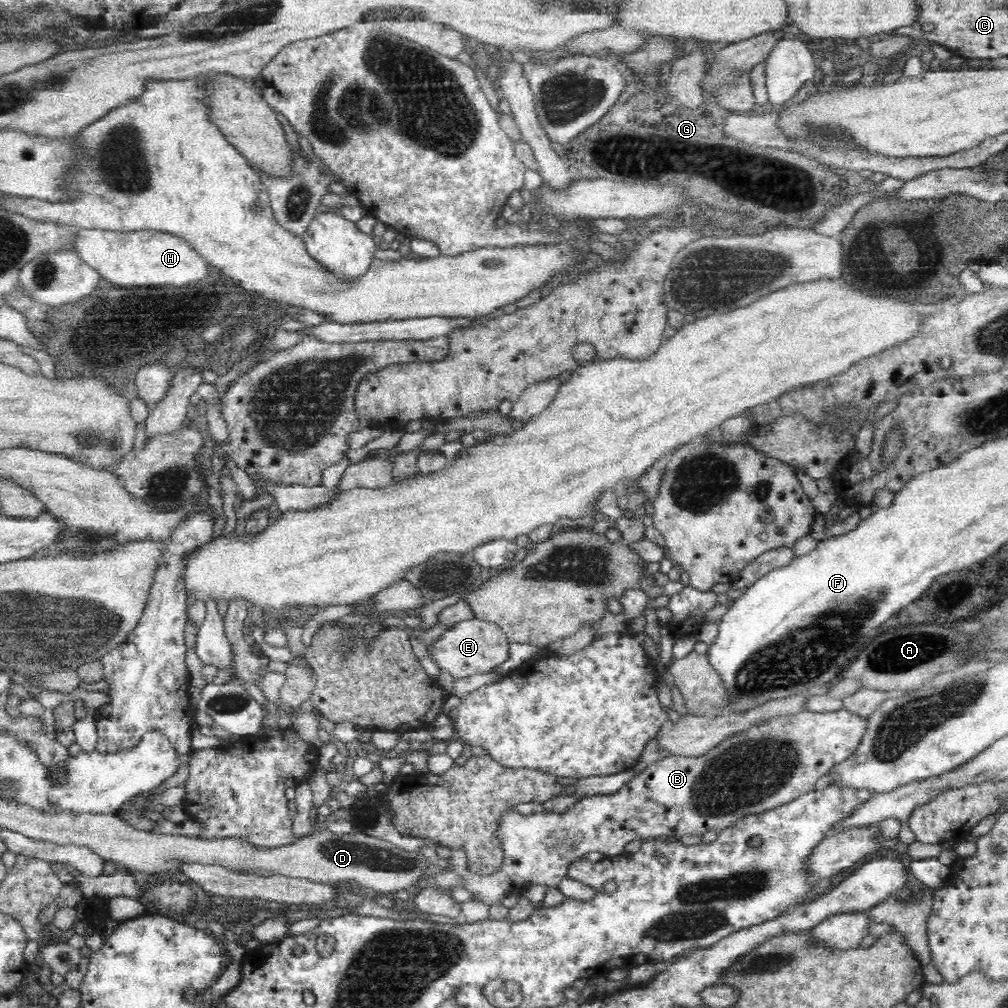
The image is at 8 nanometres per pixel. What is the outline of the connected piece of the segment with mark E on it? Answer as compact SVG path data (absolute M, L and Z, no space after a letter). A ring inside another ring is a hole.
M472 618L454 624L450 630L438 636L438 640L429 646L427 651L439 668L449 672L453 679L466 678L472 674L490 672L505 663L509 659L509 642L496 624Z

